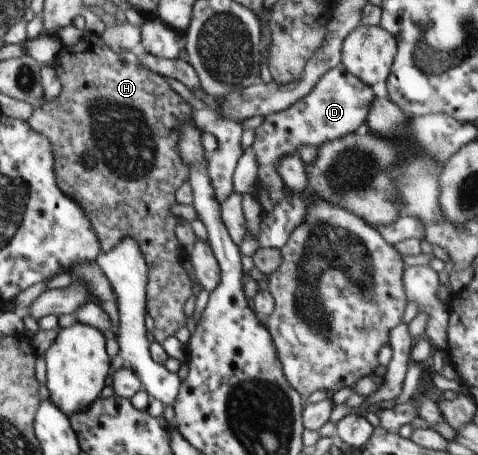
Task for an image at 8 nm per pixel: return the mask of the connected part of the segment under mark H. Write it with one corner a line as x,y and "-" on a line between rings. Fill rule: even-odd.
85,32
78,43
65,45
54,69
62,86
61,94
55,100
44,103
41,109
34,109
28,123
52,141
57,184
84,208
99,239
101,250
113,250
127,236
135,238
139,244
139,250
147,263
146,311
154,320
153,336
157,343
162,343
186,326
184,306
193,294
192,282
179,257
179,240
175,236
179,220
170,210
177,204
175,192
189,180
189,166
181,160
179,154
179,124
195,124
192,107
171,88
164,77
141,66
134,52
115,54
95,33
-
63,140
67,150
71,150
71,158
77,160
77,146
83,150
83,162
87,158
83,176
75,174
71,160
69,168
63,168

